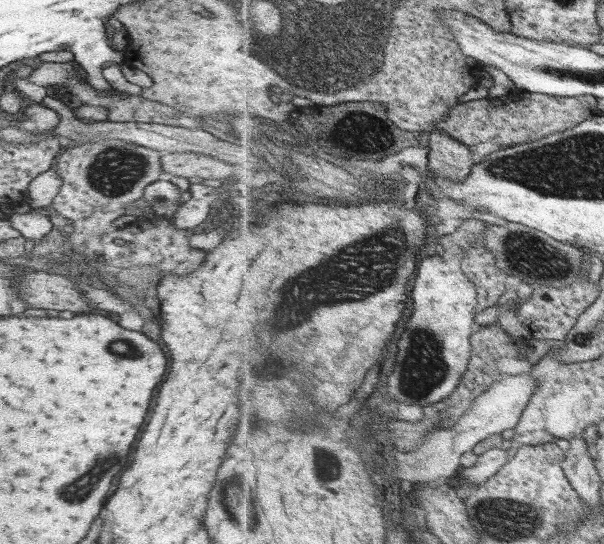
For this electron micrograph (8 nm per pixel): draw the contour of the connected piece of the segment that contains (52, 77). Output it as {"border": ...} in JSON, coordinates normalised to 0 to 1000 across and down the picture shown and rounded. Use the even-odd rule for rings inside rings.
{"border":[[[123,110],[106,116],[68,114],[38,147],[55,156],[78,158],[106,154],[114,143],[142,149],[139,127]]]}

